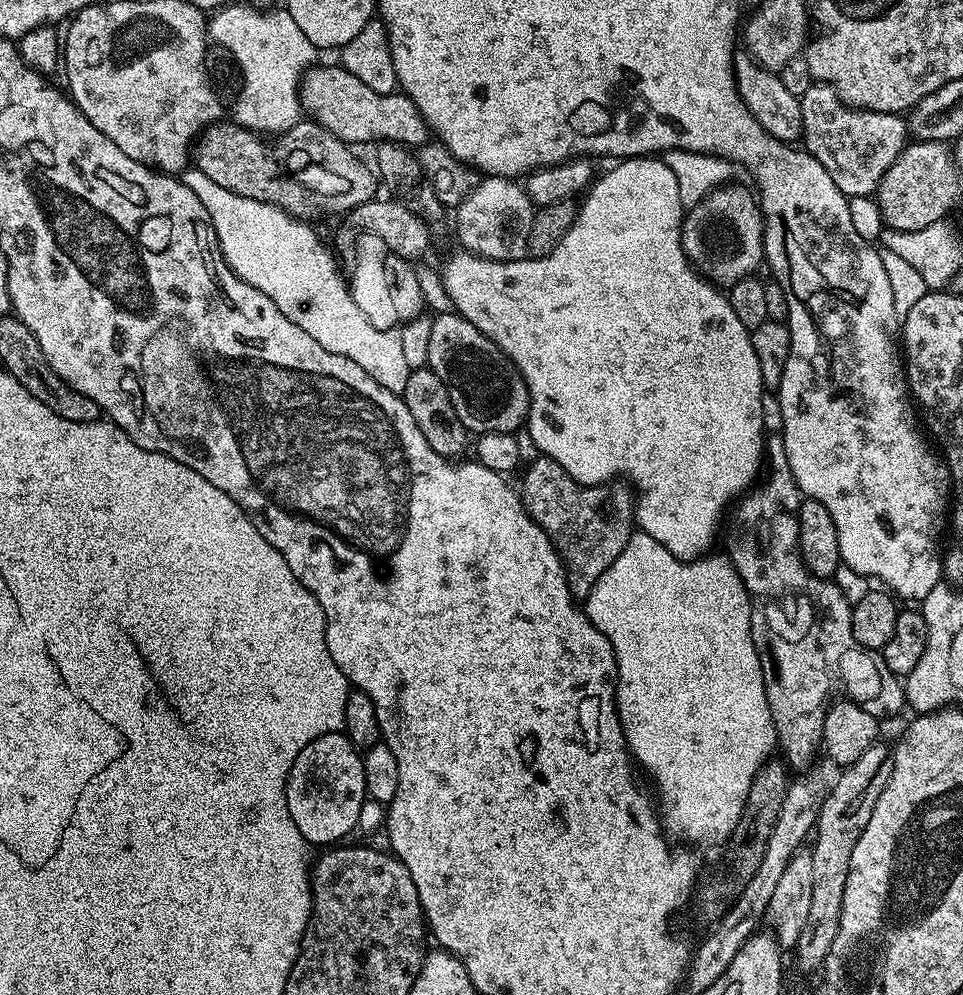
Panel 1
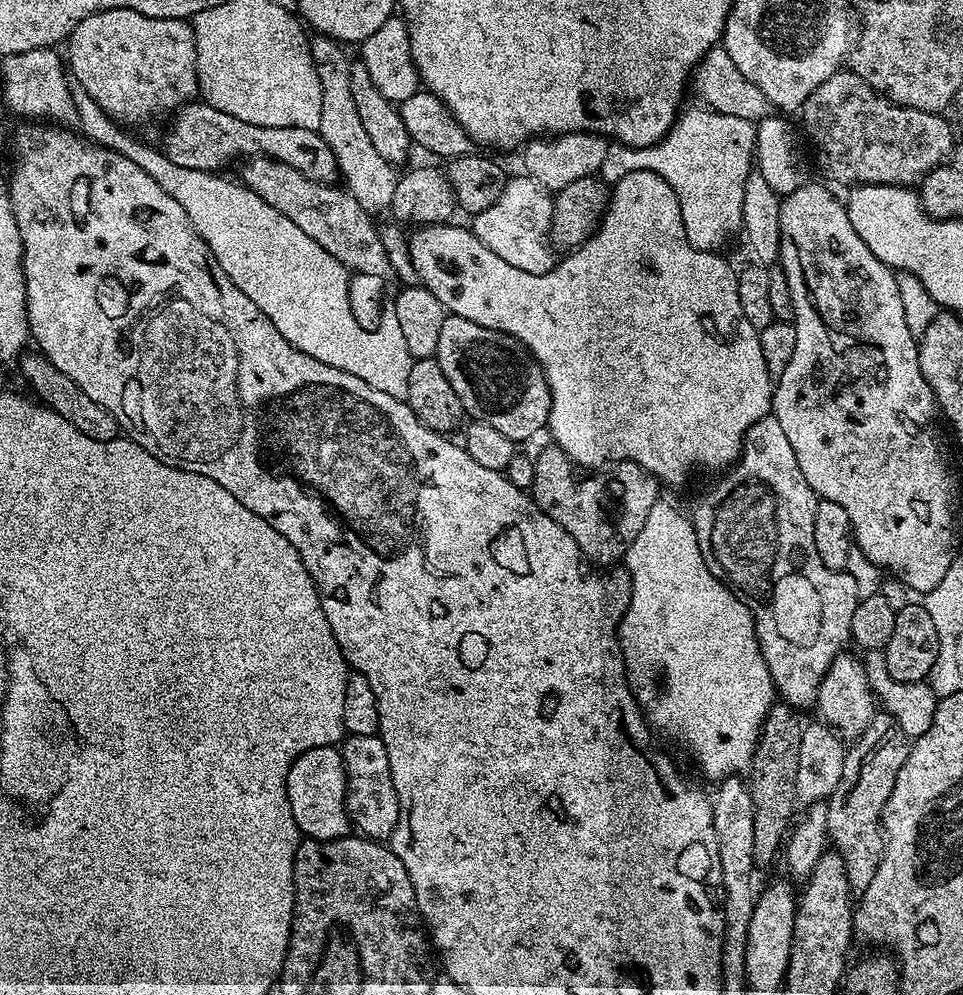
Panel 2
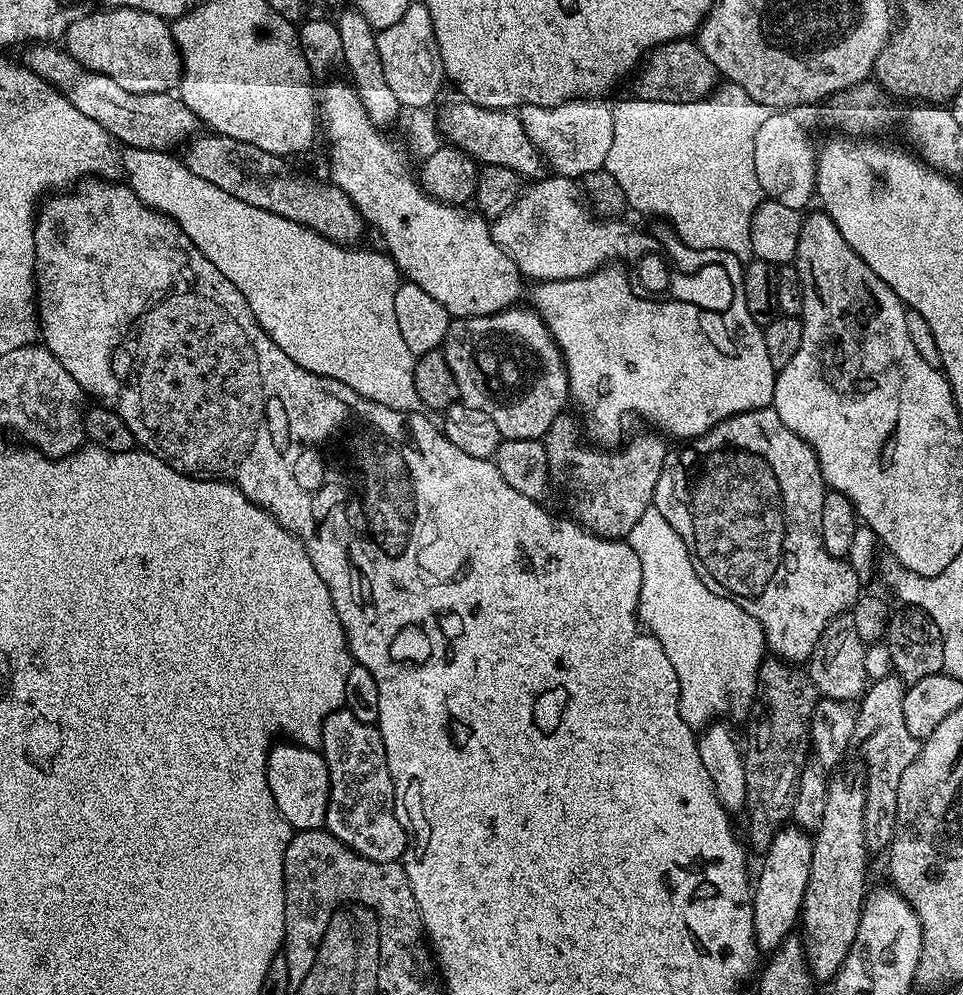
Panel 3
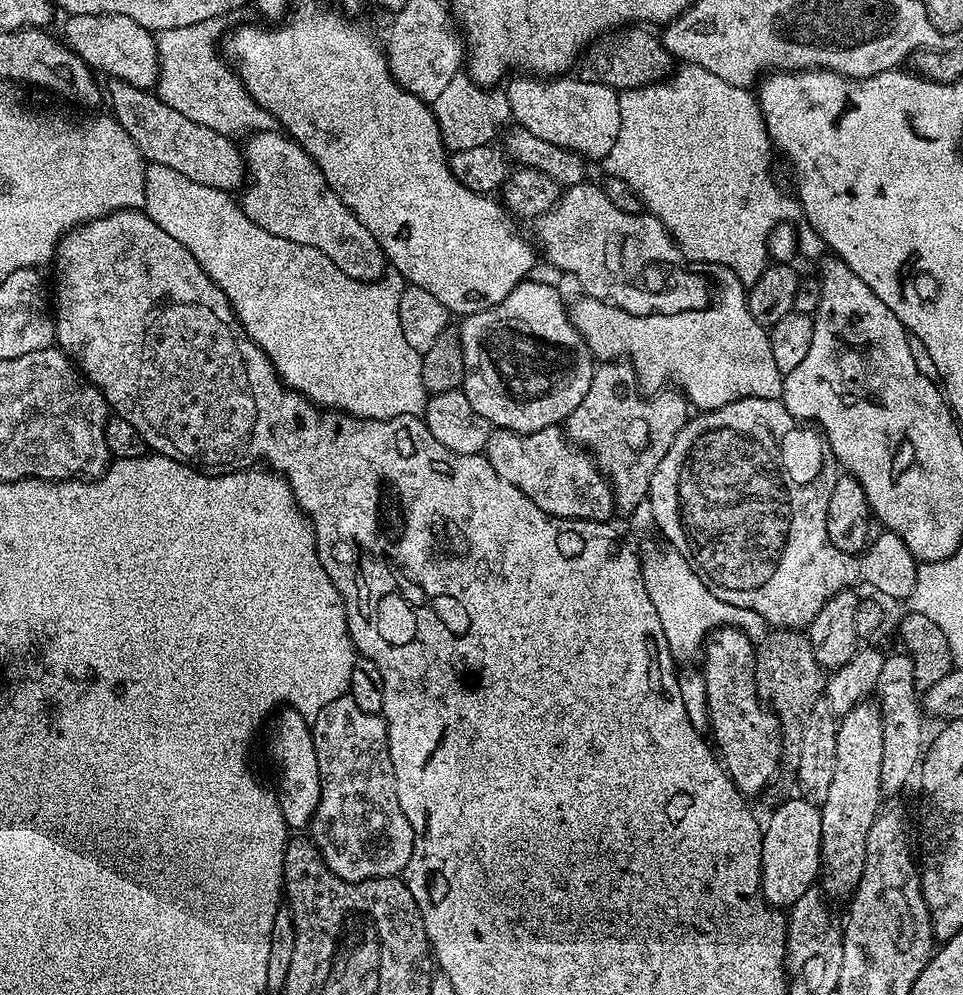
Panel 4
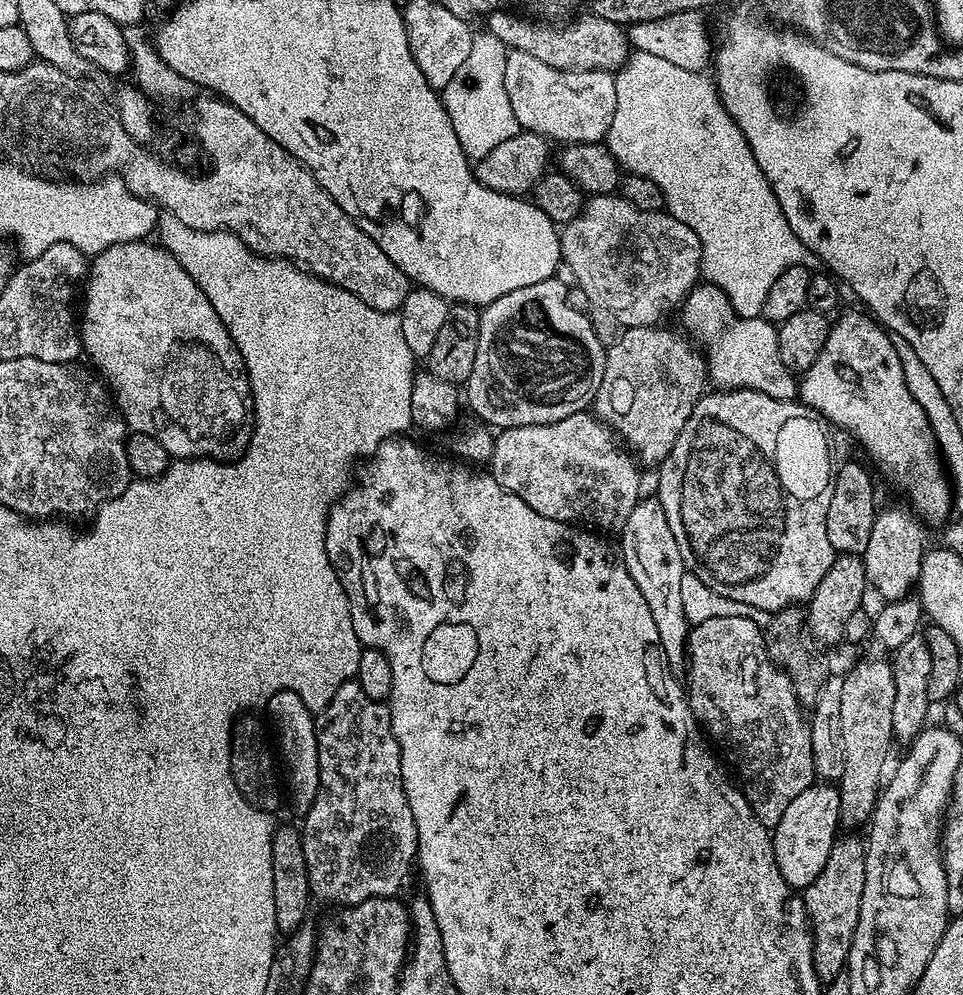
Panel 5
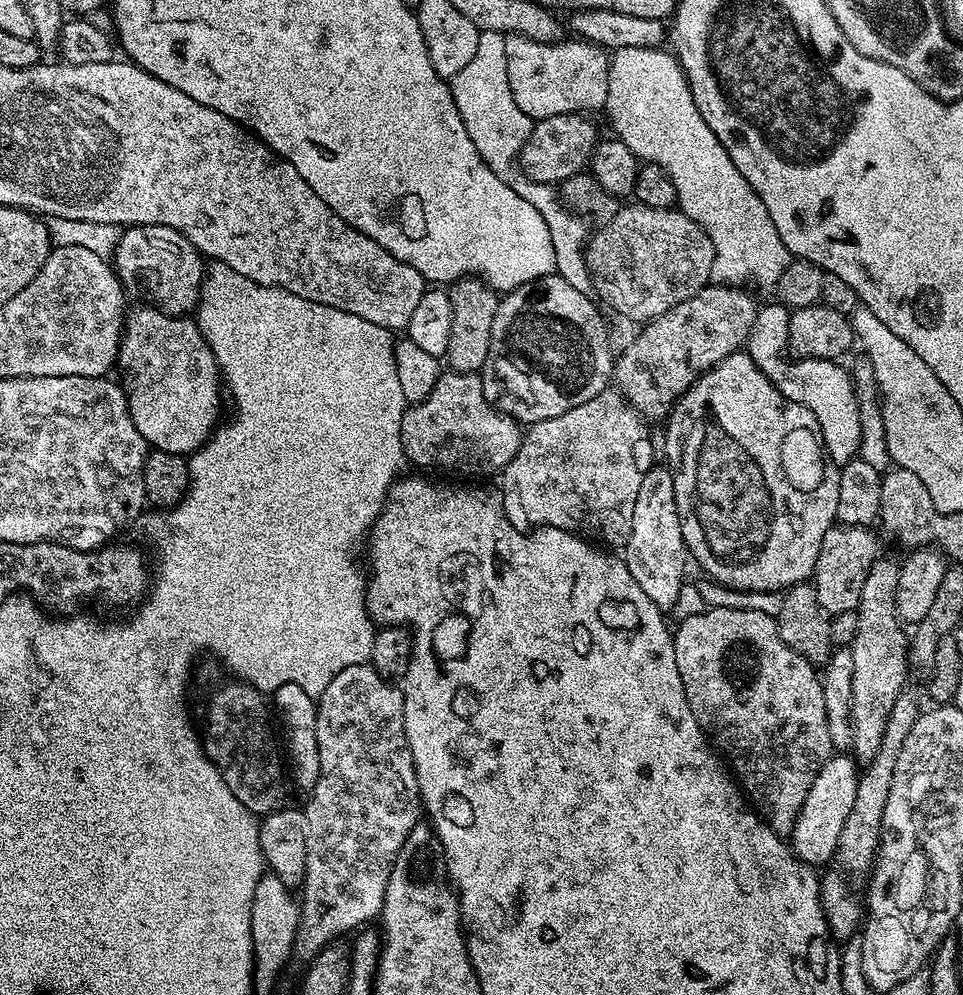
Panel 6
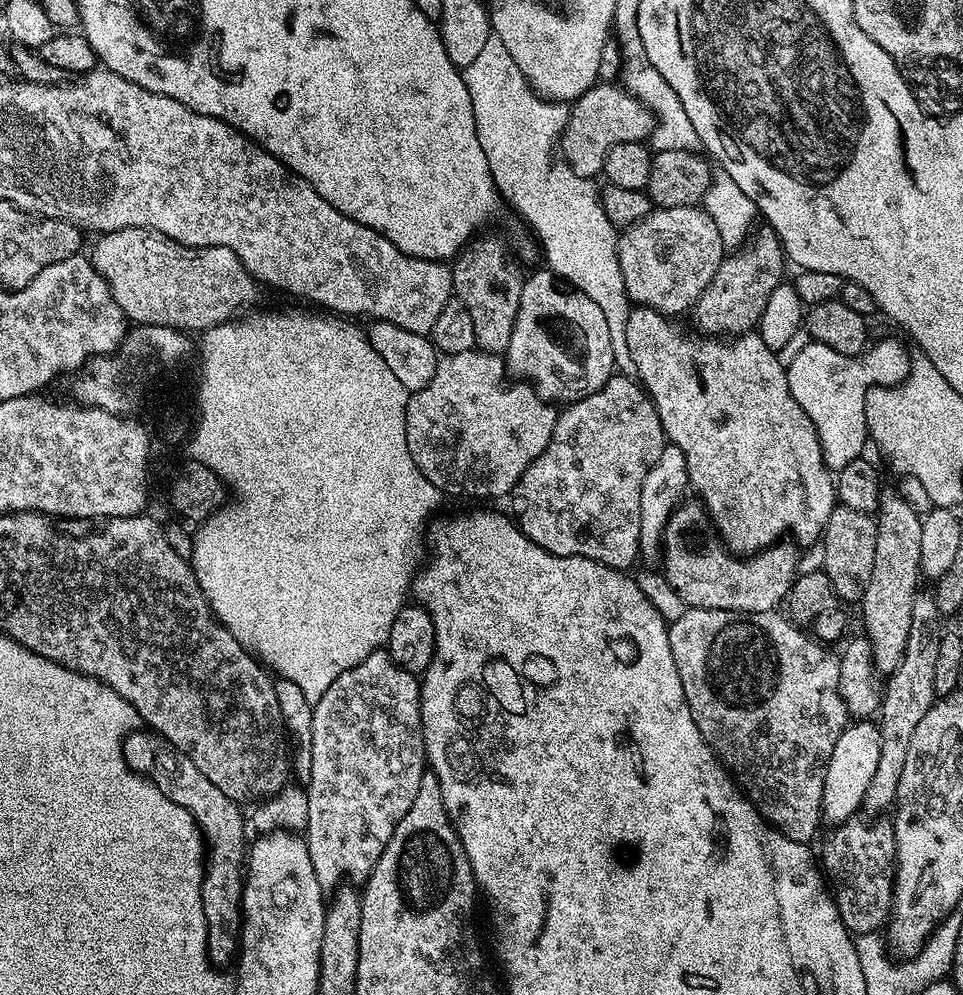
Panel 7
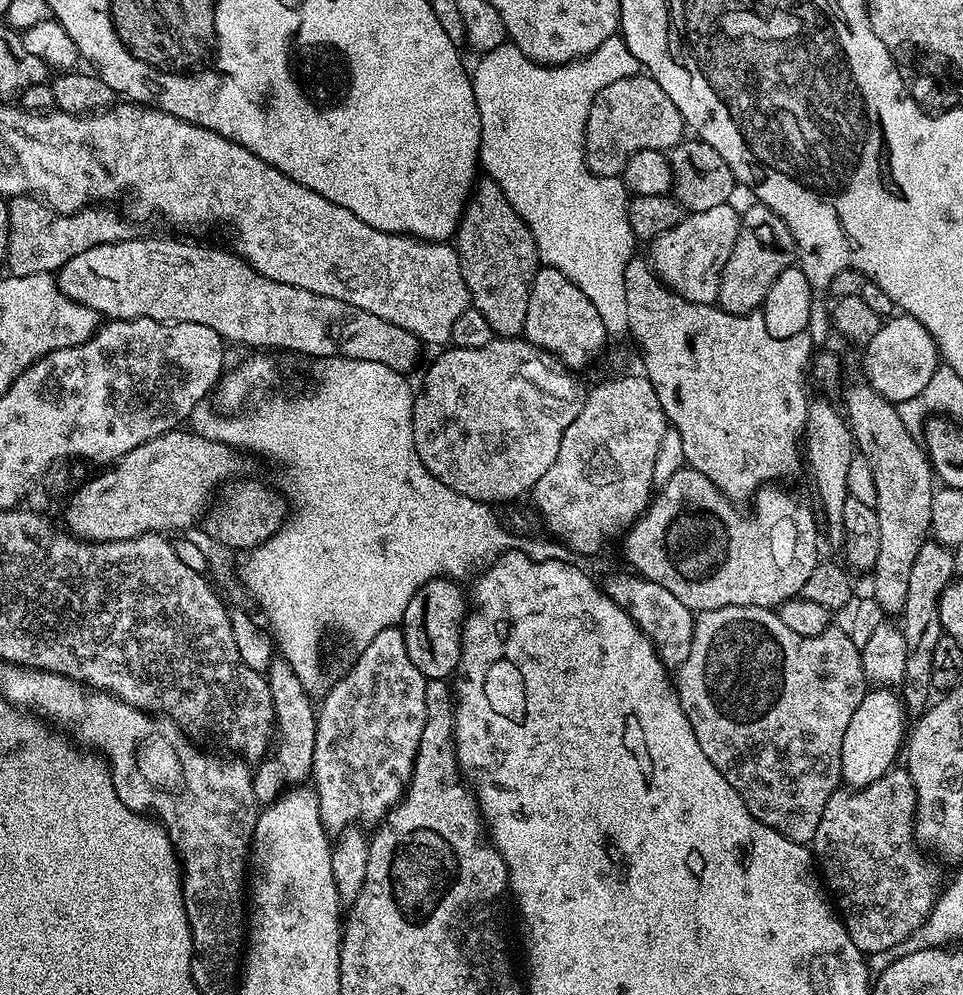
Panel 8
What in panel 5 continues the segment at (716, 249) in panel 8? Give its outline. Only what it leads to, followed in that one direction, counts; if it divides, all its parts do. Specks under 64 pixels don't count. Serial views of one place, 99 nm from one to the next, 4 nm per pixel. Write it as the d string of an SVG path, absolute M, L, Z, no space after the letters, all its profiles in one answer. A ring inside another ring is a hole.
M619 194L611 196L592 196L591 199L583 205L581 212L573 218L572 221L563 225L559 229L561 261L572 271L572 276L576 279L578 287L584 291L584 296L596 308L601 308L604 312L609 312L614 319L624 328L637 328L638 326L652 326L657 323L659 316L664 316L672 307L683 305L688 299L688 293L697 287L698 281L701 279L700 259L702 258L702 246L698 242L698 234L694 234L694 230L690 230L690 226L686 226L686 222L678 222L678 218L668 215L667 211L647 212L646 210L638 210L634 206L630 206L630 202L626 202L624 197Z

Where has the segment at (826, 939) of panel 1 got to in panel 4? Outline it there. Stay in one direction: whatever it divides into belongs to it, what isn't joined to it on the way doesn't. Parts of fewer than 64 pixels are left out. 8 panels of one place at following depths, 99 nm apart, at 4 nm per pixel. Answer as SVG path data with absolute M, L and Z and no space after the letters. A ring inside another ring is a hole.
M907 654L899 655L885 655L882 674L878 674L875 690L882 718L882 790L889 797L898 795L907 786L908 779L911 776L913 779L926 751L926 716L922 711L922 700L914 678L914 662Z

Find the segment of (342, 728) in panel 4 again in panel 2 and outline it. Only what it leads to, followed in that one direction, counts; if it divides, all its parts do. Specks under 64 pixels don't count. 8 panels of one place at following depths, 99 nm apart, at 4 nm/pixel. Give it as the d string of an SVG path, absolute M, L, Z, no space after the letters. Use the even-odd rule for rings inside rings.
M379 735L348 736L339 745L346 770L346 810L351 827L365 837L383 841L398 826L400 803L390 774L390 758Z

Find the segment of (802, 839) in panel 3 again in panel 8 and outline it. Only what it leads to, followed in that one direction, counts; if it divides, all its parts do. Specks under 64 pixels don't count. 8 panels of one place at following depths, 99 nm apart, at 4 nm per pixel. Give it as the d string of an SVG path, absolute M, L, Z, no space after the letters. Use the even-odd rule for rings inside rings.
M876 686L865 691L862 702L858 702L858 710L854 710L854 718L850 718L850 726L846 726L846 735L842 740L843 783L849 789L864 788L870 782L882 778L897 763L896 755L901 755L906 744L906 724L904 728L905 709L902 700L896 696L891 687Z

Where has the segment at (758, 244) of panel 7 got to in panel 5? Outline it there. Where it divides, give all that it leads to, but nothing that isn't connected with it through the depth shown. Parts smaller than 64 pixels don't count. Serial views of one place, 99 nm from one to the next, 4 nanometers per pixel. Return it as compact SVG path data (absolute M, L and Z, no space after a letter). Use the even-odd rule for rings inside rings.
M660 327L624 328L621 336L613 344L607 345L602 386L598 386L594 401L595 415L622 438L623 443L638 457L641 465L659 466L667 460L670 450L674 450L678 442L678 434L682 434L682 426L686 426L694 406L706 395L704 384L709 383L705 353L683 331L680 333L672 328Z

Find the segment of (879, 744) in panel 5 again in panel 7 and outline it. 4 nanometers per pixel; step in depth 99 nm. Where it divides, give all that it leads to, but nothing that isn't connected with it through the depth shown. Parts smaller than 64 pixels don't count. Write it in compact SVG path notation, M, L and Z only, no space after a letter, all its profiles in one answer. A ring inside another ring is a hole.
M884 494L881 495L875 517L874 570L870 570L870 582L864 587L864 596L858 601L858 608L864 615L863 635L872 648L872 661L876 671L890 674L896 669L906 650L906 638L910 638L910 617L918 591L916 583L922 580L922 516L899 494Z

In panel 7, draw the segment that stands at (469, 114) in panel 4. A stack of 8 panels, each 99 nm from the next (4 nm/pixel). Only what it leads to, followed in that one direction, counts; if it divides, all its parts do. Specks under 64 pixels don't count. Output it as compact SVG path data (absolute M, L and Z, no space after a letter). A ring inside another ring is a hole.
M494 34L486 38L478 58L474 58L474 62L470 62L470 66L463 69L462 75L466 90L470 90L470 106L474 106L478 142L482 142L486 162L490 162L490 174L494 178L494 186L500 191L501 201L507 207L509 204L528 223L529 230L536 236L542 248L547 269L601 307L602 314L606 315L606 326L609 327L615 373L637 381L638 366L631 361L626 341L626 322L629 321L632 303L625 292L621 267L618 266L618 228L612 225L606 216L597 185L592 185L595 183L587 176L574 174L574 170L570 170L570 166L565 164L563 159L556 157L560 135L568 121L569 105L559 100L545 100L543 96L539 96L526 82L522 70L518 70L514 58L510 58L506 46L502 46L502 38Z

